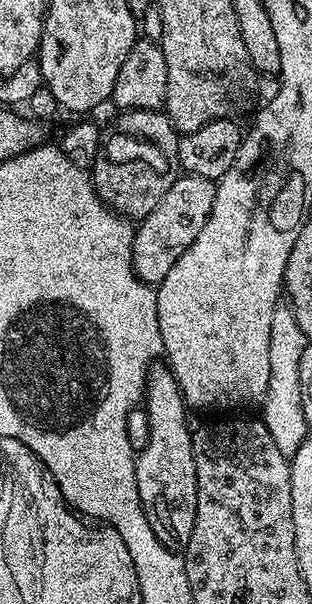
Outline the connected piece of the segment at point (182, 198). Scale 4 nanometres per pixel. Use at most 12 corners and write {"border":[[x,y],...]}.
{"border":[[181,174],[139,221],[132,268],[158,286],[215,198],[213,181]]}

